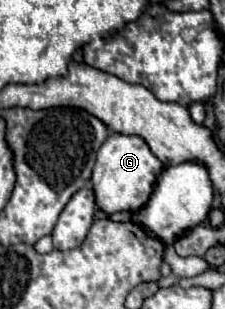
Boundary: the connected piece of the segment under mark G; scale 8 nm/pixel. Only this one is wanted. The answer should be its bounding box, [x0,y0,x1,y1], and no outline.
[92,133,164,213]

